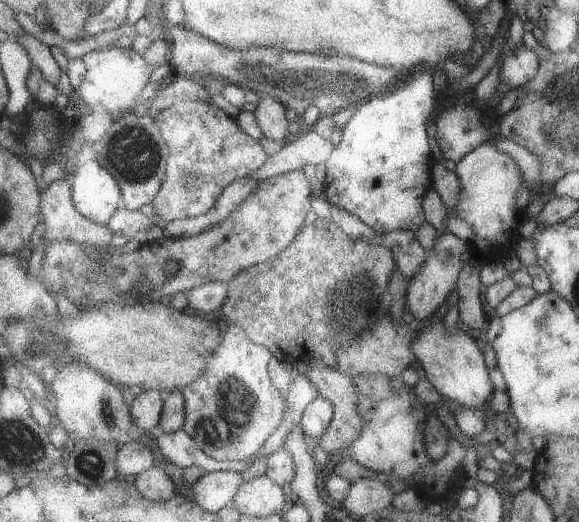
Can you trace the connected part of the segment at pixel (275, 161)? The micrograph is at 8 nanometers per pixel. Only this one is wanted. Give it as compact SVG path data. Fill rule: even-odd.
M304 128L295 139L289 139L281 150L271 156L263 168L253 172L251 177L261 182L295 169L302 169L306 162L315 166L319 163L325 164L333 150L330 139L321 137L313 129L307 131Z

